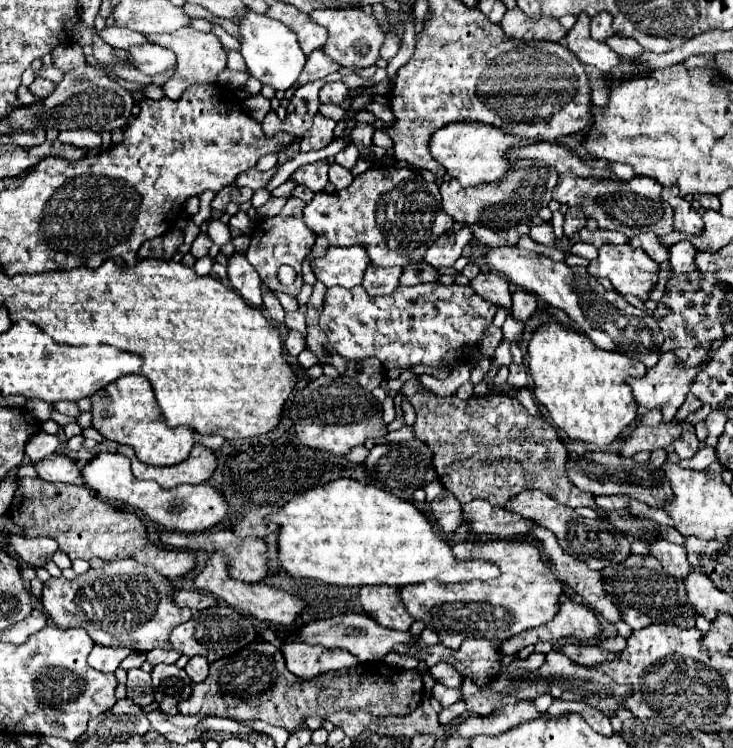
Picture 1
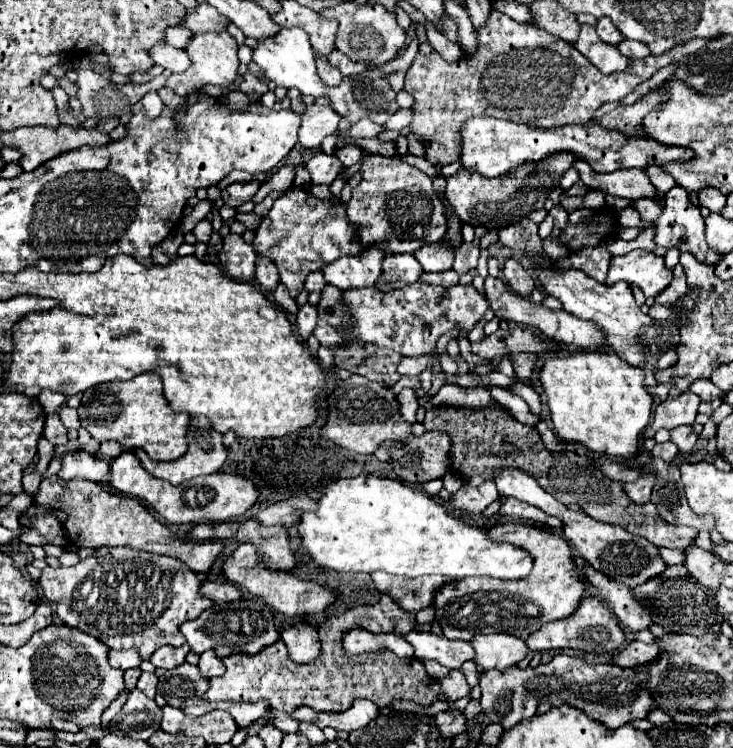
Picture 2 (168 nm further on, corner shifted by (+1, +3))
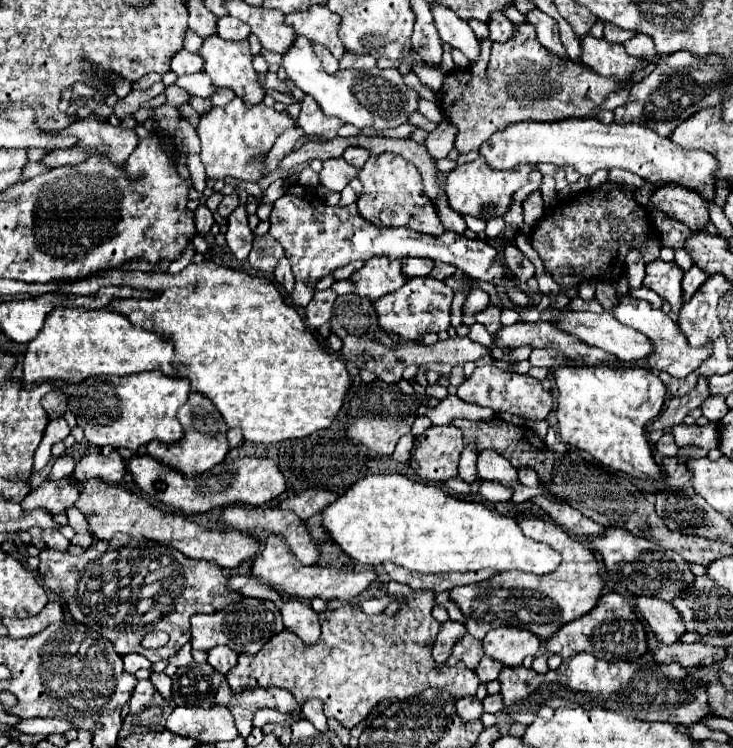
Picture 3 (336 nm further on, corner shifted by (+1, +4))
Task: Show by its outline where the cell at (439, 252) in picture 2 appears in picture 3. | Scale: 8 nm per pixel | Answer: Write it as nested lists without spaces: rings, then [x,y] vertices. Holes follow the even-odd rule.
[[[435,263],[433,271],[427,275],[427,277],[433,277],[433,279],[439,279],[439,281],[445,281],[447,277],[451,277],[455,273],[455,267],[447,265],[447,263]]]

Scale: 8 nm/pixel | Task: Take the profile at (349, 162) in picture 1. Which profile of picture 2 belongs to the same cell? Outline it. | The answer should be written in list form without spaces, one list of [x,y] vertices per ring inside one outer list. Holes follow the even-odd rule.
[[[345,144],[343,148],[337,148],[335,156],[343,162],[345,168],[349,168],[349,166],[353,166],[361,158],[361,148],[357,144]]]

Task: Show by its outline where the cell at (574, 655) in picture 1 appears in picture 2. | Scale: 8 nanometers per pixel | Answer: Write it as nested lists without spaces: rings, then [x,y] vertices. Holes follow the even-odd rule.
[[[629,642],[623,650],[611,656],[611,662],[621,668],[631,668],[635,664],[647,664],[659,656],[659,648],[655,644]]]

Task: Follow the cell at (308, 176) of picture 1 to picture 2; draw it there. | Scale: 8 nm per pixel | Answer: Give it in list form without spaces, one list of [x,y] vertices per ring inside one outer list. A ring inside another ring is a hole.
[[[317,152],[305,166],[311,174],[313,184],[327,184],[327,186],[339,176],[339,170],[343,168],[337,156],[327,156],[323,152]]]

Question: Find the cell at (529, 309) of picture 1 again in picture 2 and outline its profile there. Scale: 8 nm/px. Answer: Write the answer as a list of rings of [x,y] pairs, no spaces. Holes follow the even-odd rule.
[[[509,258],[505,262],[503,272],[505,272],[505,280],[509,282],[509,286],[511,286],[511,290],[515,294],[519,294],[521,298],[529,298],[531,296],[531,292],[535,290],[535,280],[529,274],[529,270],[521,266],[521,262]]]

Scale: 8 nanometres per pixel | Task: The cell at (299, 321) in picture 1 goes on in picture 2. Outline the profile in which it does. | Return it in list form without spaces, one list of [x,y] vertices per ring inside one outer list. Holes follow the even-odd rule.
[[[279,284],[279,288],[273,292],[273,298],[275,298],[275,302],[277,302],[285,312],[289,312],[289,314],[297,314],[299,306],[297,306],[297,302],[289,296],[289,292],[285,290],[283,284]]]

